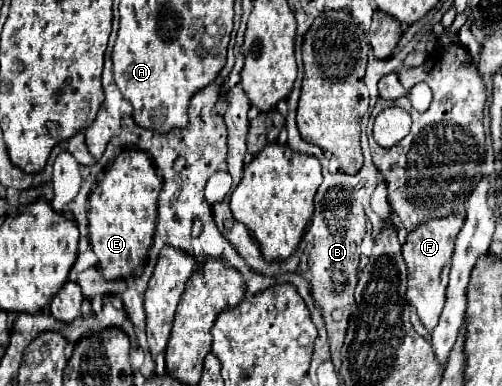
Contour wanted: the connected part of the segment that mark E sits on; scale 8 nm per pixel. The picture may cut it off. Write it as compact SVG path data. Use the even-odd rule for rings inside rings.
M121 151L113 167L103 173L89 203L89 239L99 259L97 267L105 279L127 279L139 265L147 261L147 251L153 243L157 199L161 191L161 179L143 151Z

